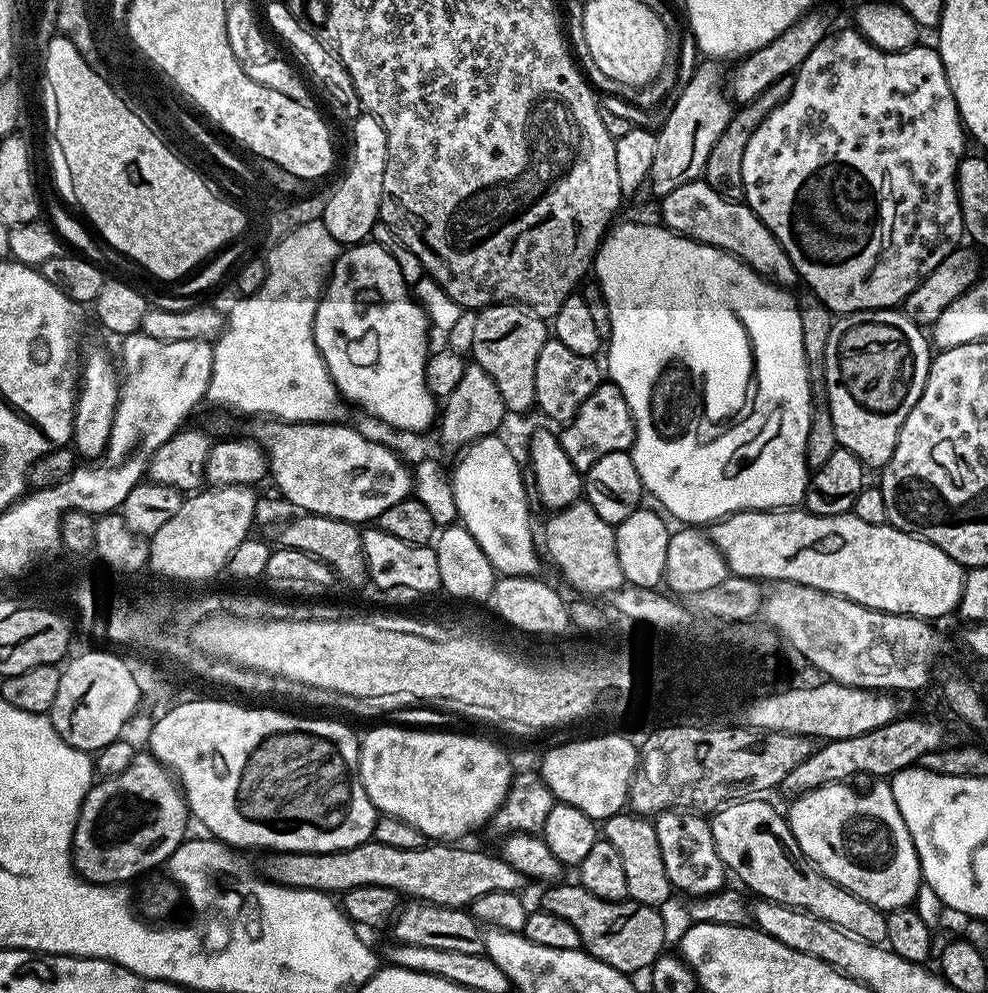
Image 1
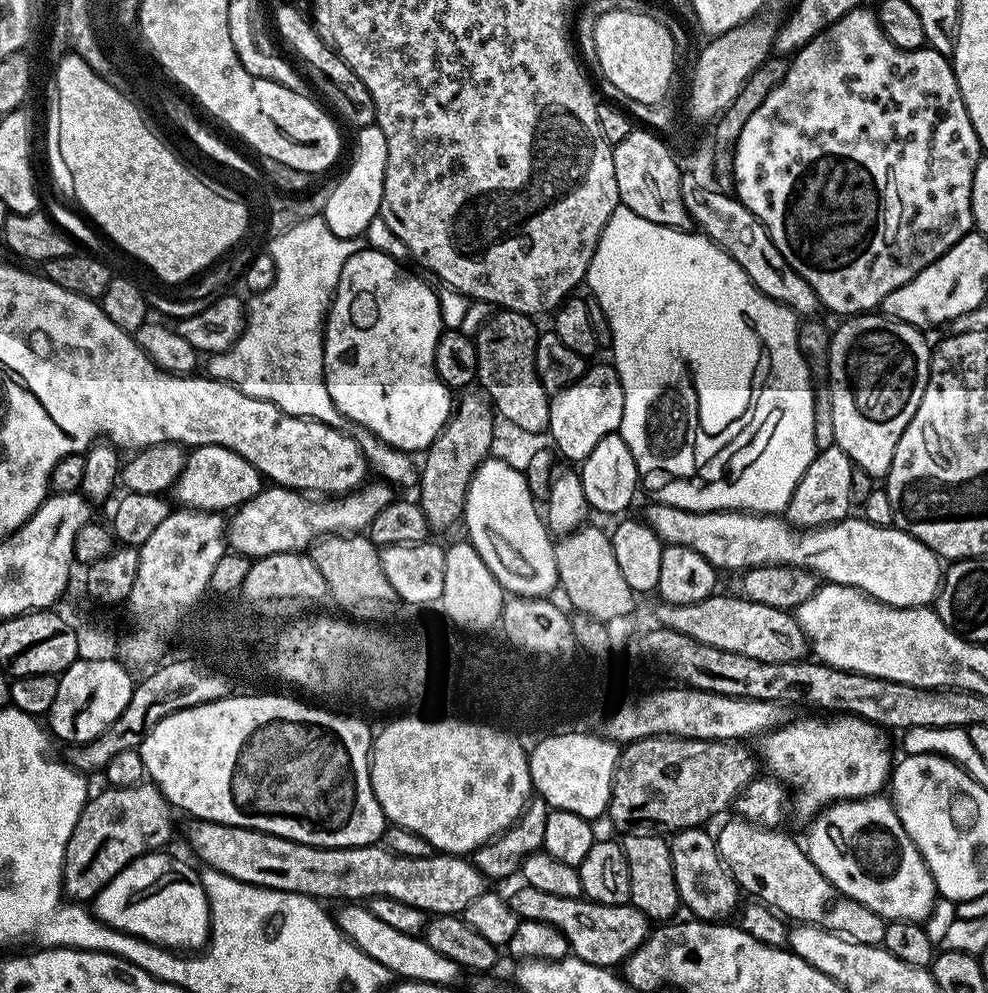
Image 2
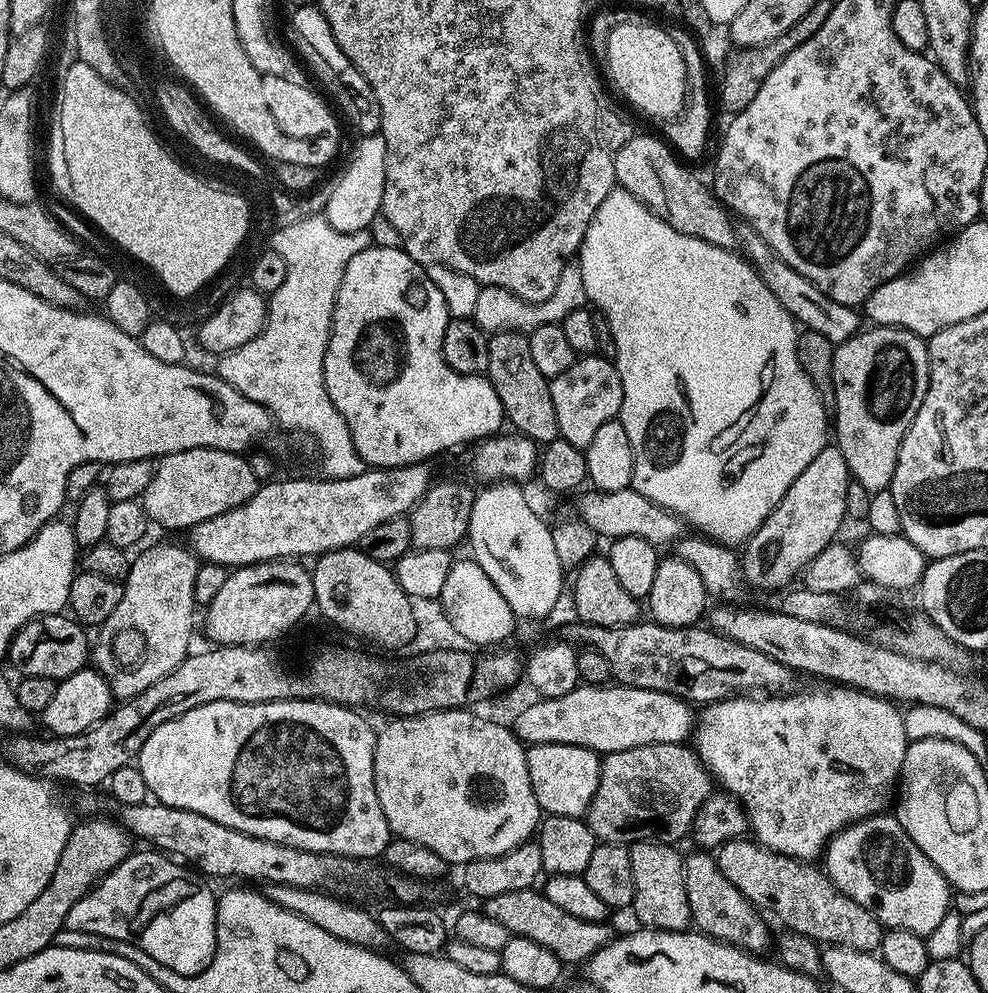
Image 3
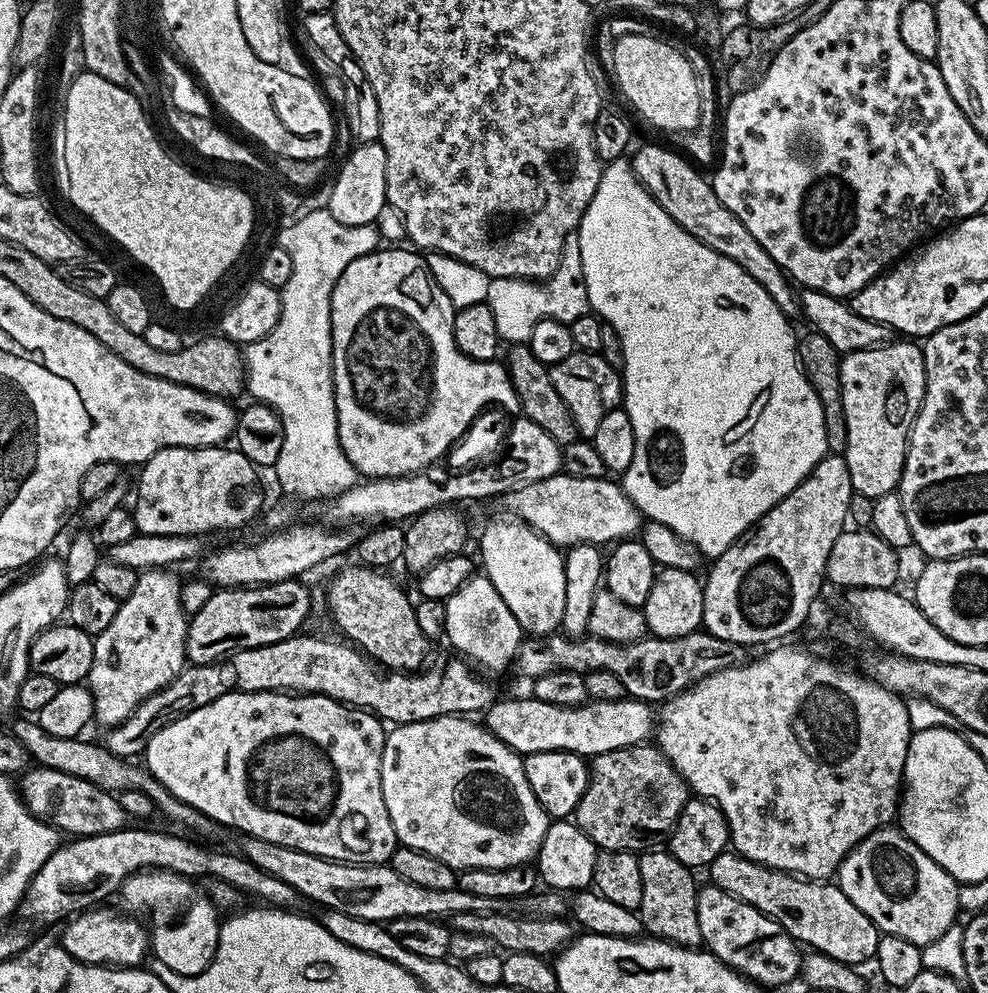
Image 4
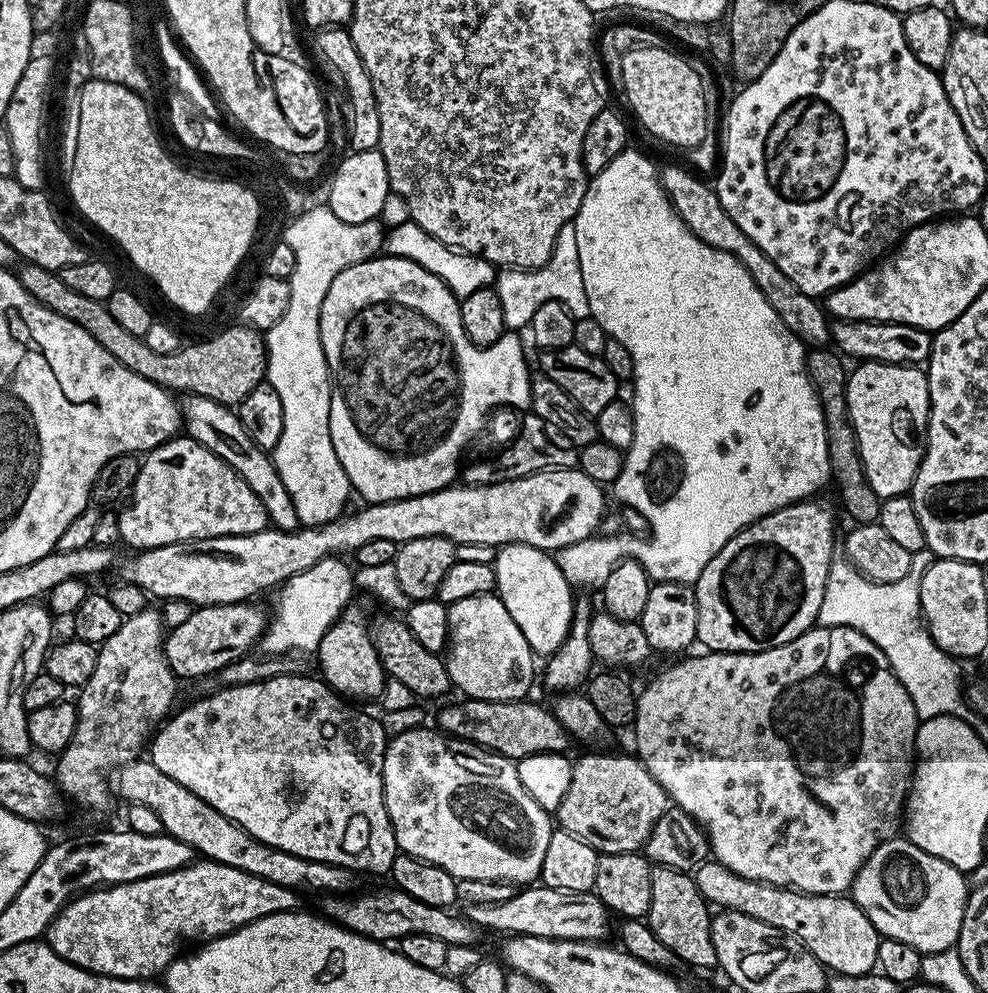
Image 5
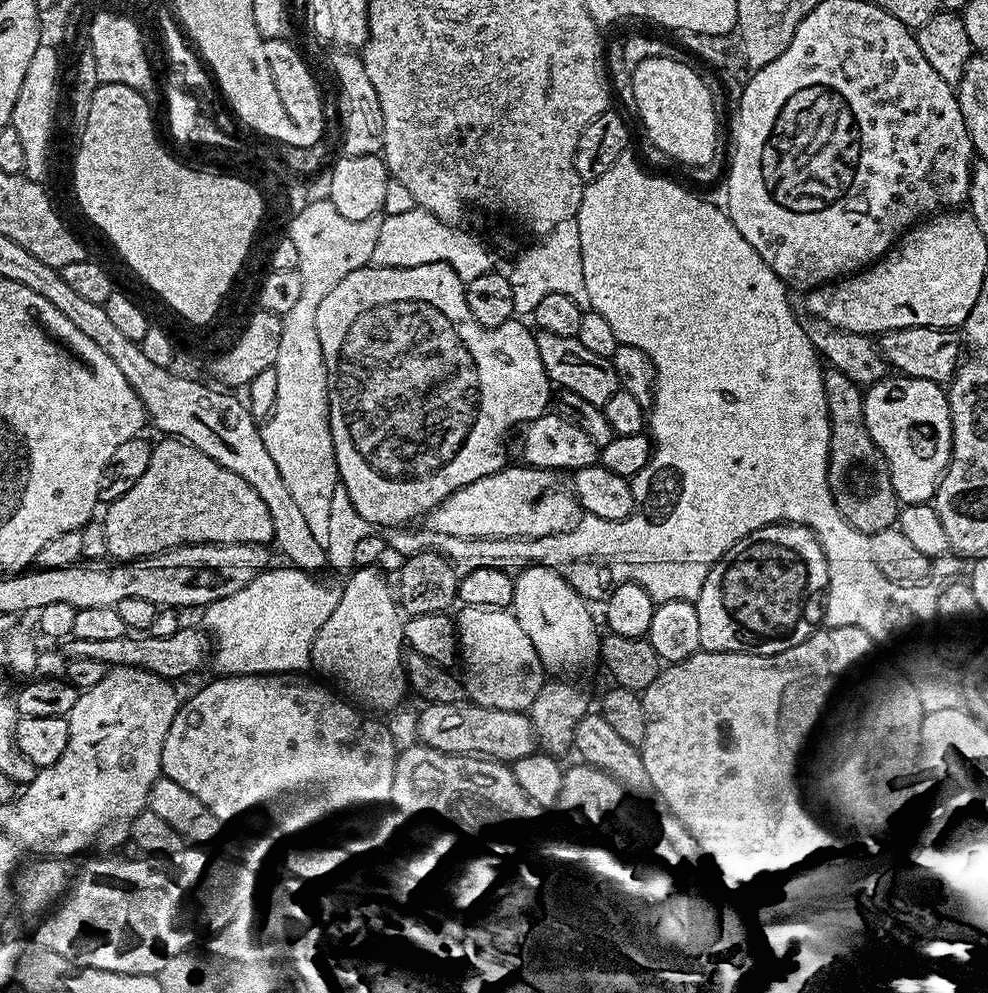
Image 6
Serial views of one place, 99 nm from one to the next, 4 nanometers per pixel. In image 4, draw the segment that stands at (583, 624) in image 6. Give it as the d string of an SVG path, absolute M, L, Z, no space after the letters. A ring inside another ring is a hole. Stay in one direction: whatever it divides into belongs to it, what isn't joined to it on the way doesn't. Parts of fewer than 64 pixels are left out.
M507 519L486 525L480 536L483 575L494 584L525 633L542 636L557 631L562 622L562 606L566 606L566 574L561 549L545 536L539 536L523 520Z

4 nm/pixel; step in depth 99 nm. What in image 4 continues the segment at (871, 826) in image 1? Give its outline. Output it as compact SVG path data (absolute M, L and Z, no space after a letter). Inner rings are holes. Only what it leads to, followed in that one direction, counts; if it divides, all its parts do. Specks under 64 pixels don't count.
M889 826L871 832L862 842L858 842L848 851L848 857L840 863L838 869L838 887L844 891L846 898L874 922L881 933L906 938L921 946L934 942L951 924L957 923L956 912L961 911L960 889L958 882L938 862L925 854L913 840L908 839L899 827Z

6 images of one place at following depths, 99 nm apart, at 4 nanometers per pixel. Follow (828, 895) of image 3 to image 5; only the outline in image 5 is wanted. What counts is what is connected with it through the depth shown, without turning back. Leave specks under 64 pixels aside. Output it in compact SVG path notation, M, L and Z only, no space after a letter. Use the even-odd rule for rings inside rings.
M714 858L705 860L695 869L694 879L709 905L720 910L740 912L781 933L795 936L812 951L814 958L818 958L825 969L833 973L866 974L876 968L882 937L855 900L847 895L808 896L790 888L776 888L773 884L742 878Z

